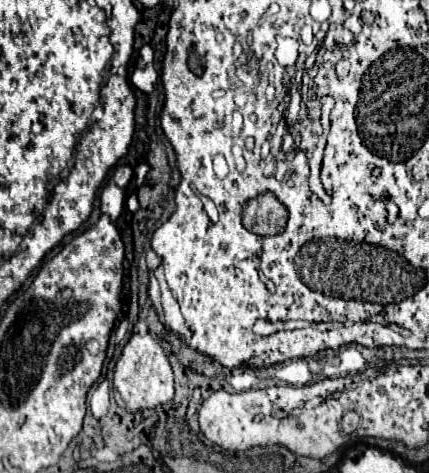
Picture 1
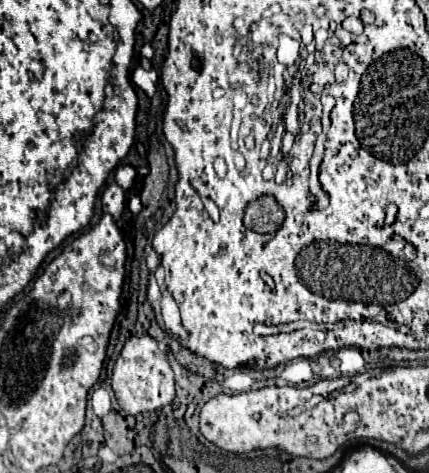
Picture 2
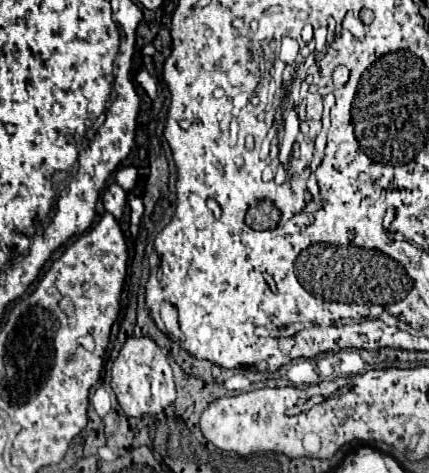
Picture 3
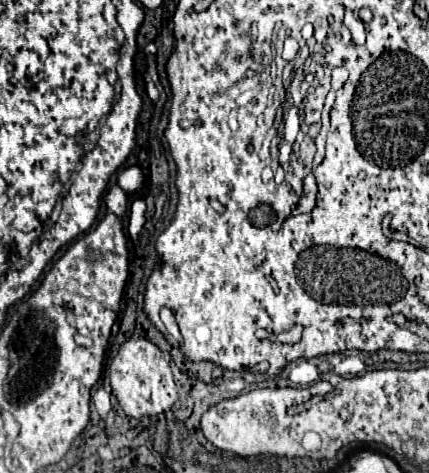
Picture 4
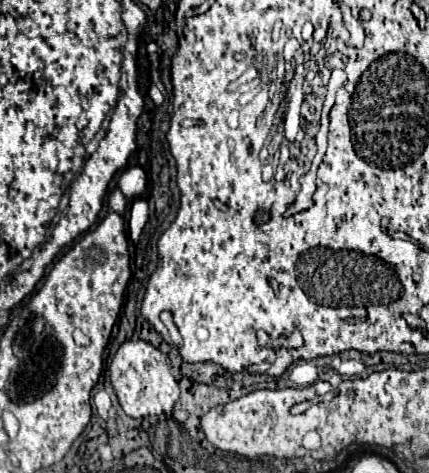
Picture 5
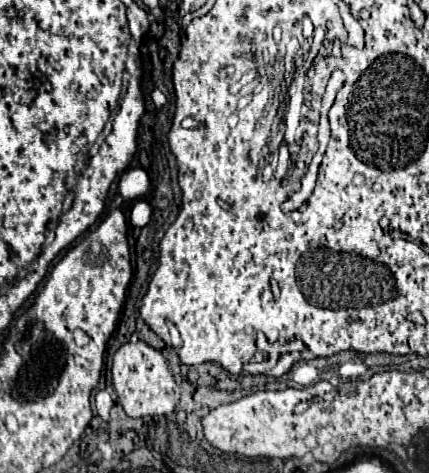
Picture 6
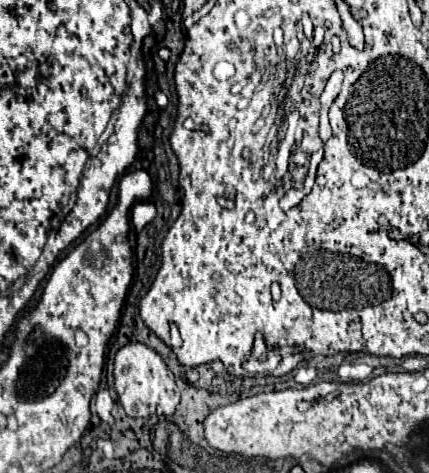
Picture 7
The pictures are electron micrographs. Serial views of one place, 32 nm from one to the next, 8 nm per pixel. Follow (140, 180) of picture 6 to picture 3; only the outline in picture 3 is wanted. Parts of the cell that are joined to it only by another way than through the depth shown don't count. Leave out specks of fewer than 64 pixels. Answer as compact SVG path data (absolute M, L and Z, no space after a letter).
M134 166L120 168L116 172L116 184L120 184L124 190L132 190L138 184L138 170Z

